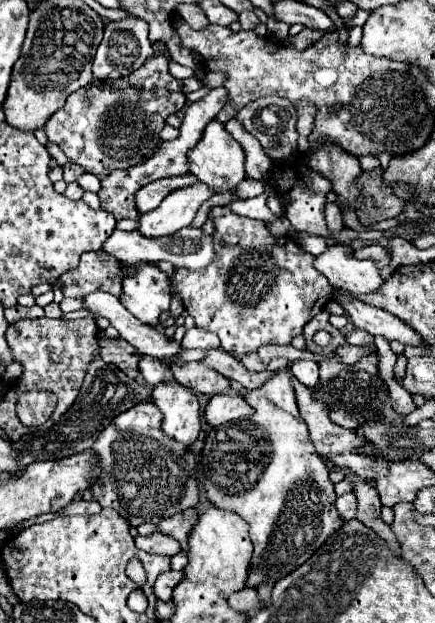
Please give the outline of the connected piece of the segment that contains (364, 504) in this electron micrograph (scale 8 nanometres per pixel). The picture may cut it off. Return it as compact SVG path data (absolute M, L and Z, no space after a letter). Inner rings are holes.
M323 459L323 463L327 463L329 471L343 471L345 479L349 479L349 481L353 483L353 493L355 493L355 497L357 497L357 517L359 517L359 521L363 521L367 527L371 525L371 529L377 531L377 533L381 535L381 539L385 539L385 541L393 547L395 555L399 555L397 539L395 539L391 527L385 525L383 519L381 519L381 515L379 515L379 513L381 513L381 503L379 503L377 489L371 487L371 485L367 483L367 479L359 477L357 473L351 473L349 469L333 467L327 459Z

